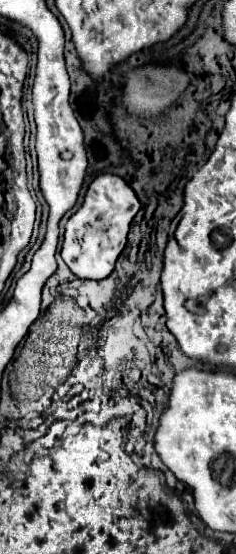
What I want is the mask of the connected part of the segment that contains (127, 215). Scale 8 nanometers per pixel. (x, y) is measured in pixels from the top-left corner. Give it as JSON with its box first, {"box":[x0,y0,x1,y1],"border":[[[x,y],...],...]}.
{"box":[61,173,139,279],"border":[[[111,173],[97,175],[89,185],[83,205],[69,217],[65,225],[65,239],[61,257],[67,267],[79,279],[105,279],[115,269],[115,261],[127,245],[127,235],[133,217],[139,211],[139,199],[135,191],[119,177]]]}

